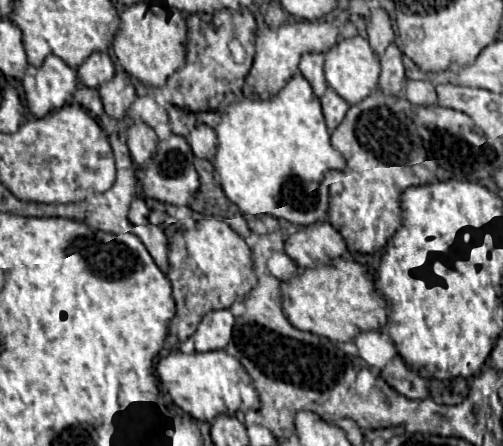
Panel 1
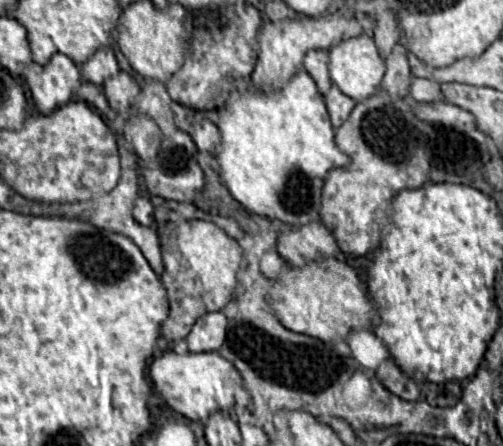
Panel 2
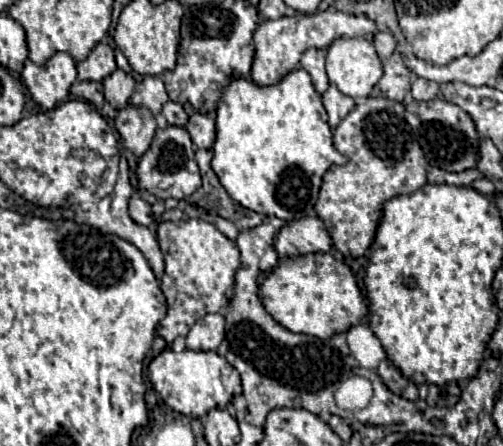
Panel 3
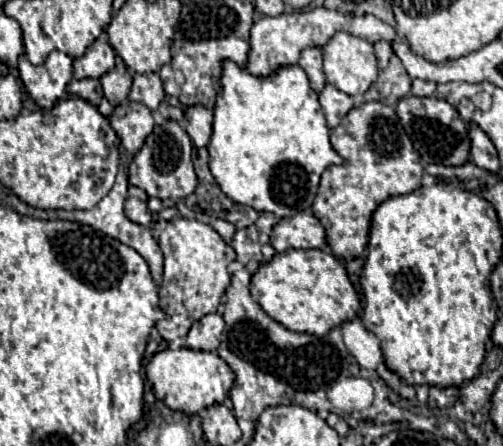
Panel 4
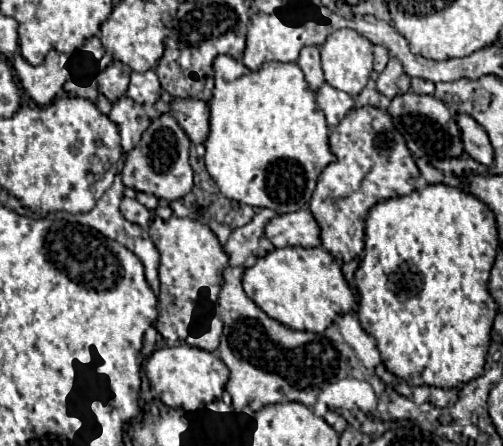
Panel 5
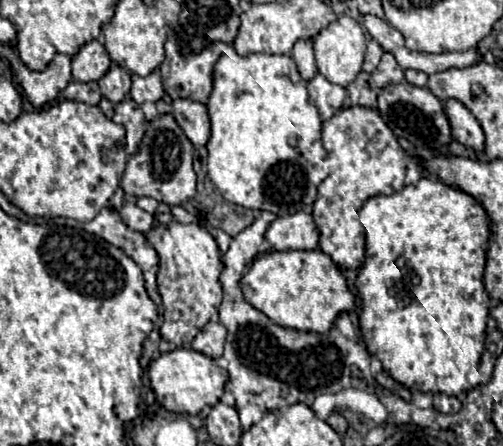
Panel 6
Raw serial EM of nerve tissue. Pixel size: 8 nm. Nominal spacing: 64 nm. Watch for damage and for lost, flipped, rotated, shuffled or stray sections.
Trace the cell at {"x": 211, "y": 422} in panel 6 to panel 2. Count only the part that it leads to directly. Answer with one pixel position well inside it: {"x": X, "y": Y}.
{"x": 223, "y": 434}

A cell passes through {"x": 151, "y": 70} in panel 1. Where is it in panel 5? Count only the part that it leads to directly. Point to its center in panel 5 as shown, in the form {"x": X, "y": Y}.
{"x": 136, "y": 34}

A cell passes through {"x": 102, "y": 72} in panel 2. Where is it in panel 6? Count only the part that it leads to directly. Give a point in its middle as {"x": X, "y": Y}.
{"x": 92, "y": 63}

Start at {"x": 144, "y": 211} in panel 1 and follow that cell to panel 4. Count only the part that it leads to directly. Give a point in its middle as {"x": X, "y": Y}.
{"x": 136, "y": 210}

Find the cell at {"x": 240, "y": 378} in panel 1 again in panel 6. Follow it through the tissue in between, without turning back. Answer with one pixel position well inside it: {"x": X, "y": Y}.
{"x": 185, "y": 381}

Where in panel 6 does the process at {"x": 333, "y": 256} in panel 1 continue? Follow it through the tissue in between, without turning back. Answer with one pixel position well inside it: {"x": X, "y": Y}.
{"x": 299, "y": 232}

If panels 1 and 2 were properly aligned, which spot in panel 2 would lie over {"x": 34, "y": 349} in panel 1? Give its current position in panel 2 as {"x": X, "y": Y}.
{"x": 28, "y": 351}

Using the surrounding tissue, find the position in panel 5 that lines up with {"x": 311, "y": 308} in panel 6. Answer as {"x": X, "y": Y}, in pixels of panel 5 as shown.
{"x": 306, "y": 302}

